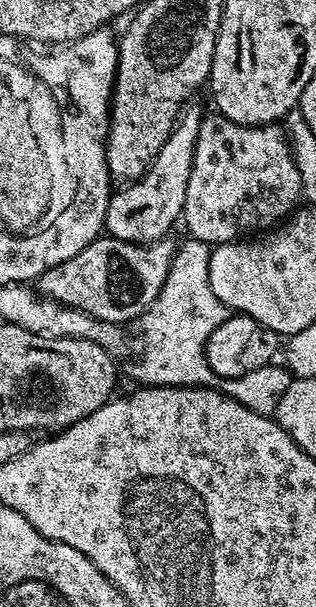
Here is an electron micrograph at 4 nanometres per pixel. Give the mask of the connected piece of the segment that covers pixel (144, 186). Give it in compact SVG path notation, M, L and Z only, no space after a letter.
M194 103L187 104L168 143L164 143L160 155L156 155L146 174L138 181L119 188L111 196L104 226L109 236L137 245L151 245L171 232L174 221L176 225L182 215L184 195L188 191L188 175L192 175L196 135L200 135L203 116L203 110L198 110Z

